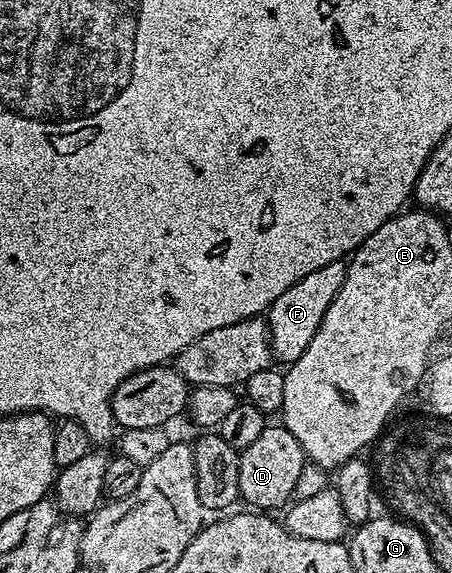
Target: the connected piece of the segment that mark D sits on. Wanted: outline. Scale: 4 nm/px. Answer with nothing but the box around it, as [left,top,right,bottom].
[238,426,308,510]

